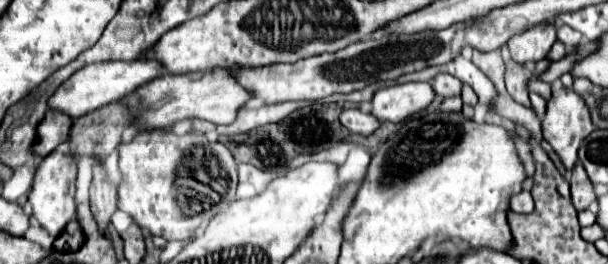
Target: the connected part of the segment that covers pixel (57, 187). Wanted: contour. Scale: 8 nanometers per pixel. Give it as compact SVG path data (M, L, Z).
M65 148L53 150L47 158L43 158L37 166L35 178L33 178L33 188L29 192L29 202L33 206L33 218L45 228L53 238L57 238L65 224L75 216L75 176L77 176L77 166L71 158L71 154Z

